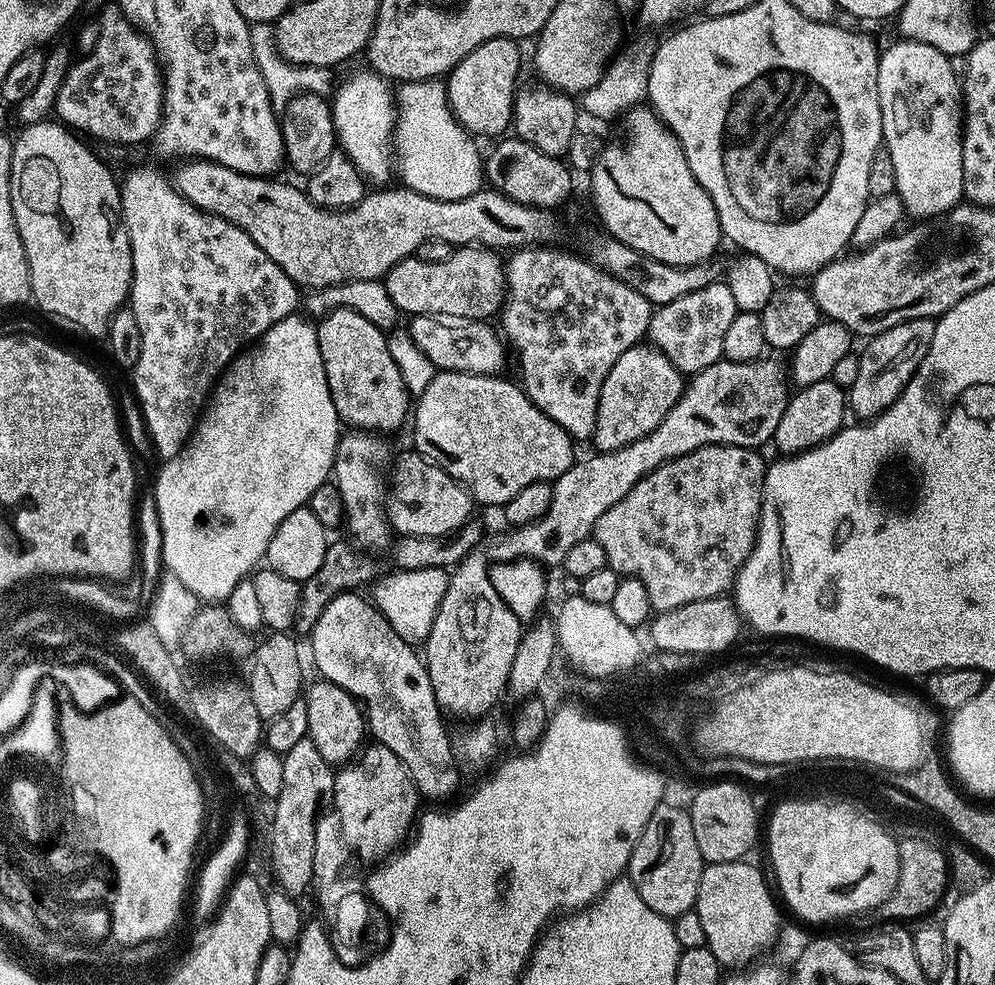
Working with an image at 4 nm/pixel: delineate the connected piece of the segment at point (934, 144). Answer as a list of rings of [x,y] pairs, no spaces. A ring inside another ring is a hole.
[[[897,39],[897,44],[886,47],[880,54],[878,66],[878,102],[882,110],[882,130],[884,131],[883,147],[888,148],[891,161],[894,162],[894,178],[896,179],[895,191],[902,198],[905,213],[912,218],[935,218],[943,216],[957,204],[964,200],[964,183],[962,182],[962,150],[964,149],[964,105],[962,103],[962,80],[958,75],[953,61],[942,50],[934,50],[934,46],[926,46],[926,42]]]

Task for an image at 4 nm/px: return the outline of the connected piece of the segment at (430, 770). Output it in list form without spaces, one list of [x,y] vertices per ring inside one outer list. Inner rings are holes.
[[[349,590],[336,595],[312,627],[308,639],[314,664],[320,672],[318,674],[361,701],[366,707],[366,724],[371,737],[398,755],[423,799],[432,800],[430,802],[447,801],[444,799],[457,790],[462,774],[456,767],[450,732],[442,720],[443,711],[434,697],[428,667],[417,649],[404,641],[385,615],[367,597],[364,599],[360,594]]]

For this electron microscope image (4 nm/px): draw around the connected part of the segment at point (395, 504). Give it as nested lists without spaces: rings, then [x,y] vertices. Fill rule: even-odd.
[[[419,454],[411,455],[397,455],[390,468],[386,511],[391,531],[400,536],[445,536],[468,523],[474,501],[467,487],[432,461]]]

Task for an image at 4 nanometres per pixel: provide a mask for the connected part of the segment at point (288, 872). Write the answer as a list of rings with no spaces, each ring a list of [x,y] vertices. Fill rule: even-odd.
[[[307,738],[297,742],[290,751],[283,753],[282,794],[274,802],[272,833],[268,846],[272,850],[272,872],[276,875],[279,891],[293,898],[300,898],[304,891],[313,887],[314,832],[316,820],[322,815],[324,799],[329,799],[334,790],[333,765],[318,754],[314,742]]]

